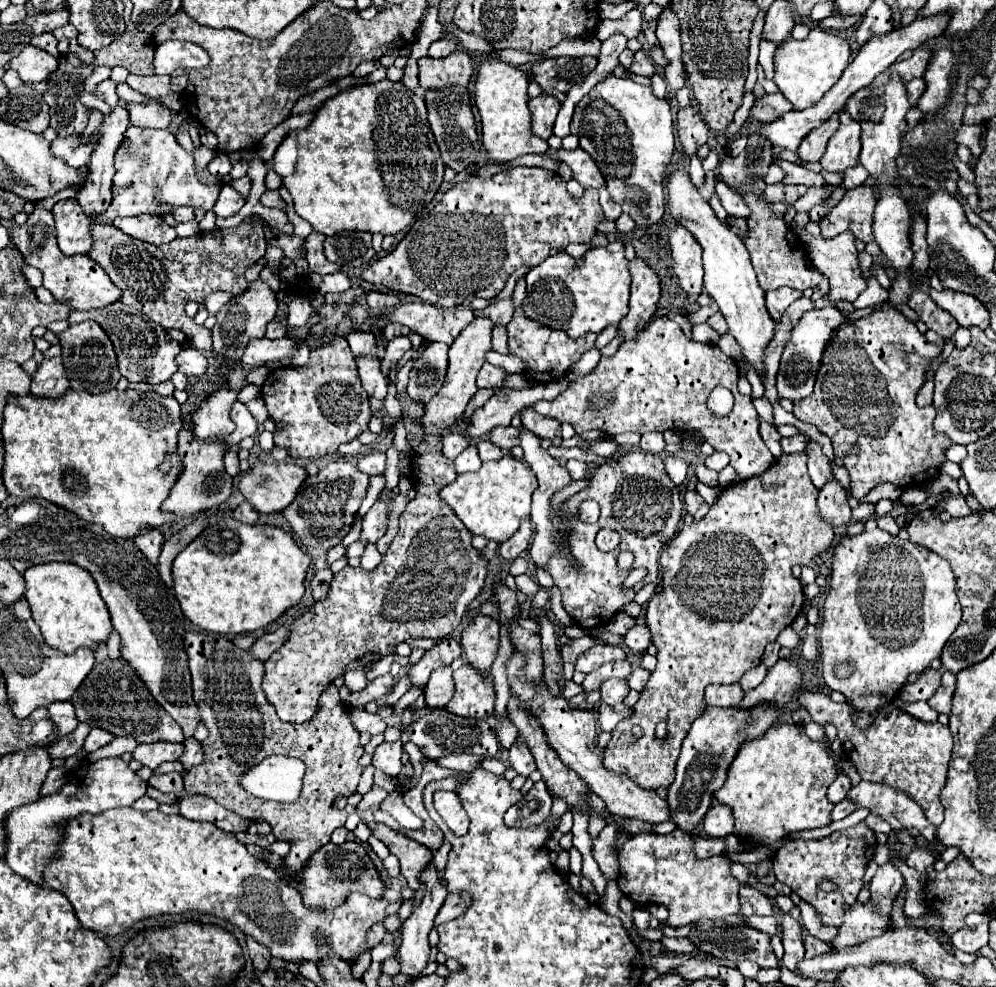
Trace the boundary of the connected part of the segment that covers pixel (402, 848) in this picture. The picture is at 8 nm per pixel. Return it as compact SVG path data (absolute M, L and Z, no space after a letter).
M375 824L373 826L373 836L377 836L381 842L387 844L391 854L395 854L401 862L401 874L407 880L407 886L412 890L417 890L421 886L421 874L429 866L433 852L425 848L423 844L413 842L411 838L401 836L399 832L387 828L385 824Z

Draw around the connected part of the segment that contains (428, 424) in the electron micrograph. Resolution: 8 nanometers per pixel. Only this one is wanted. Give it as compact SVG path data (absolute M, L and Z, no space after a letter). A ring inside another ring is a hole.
M475 318L461 334L459 338L453 342L451 350L449 350L449 368L447 368L447 376L445 382L441 386L441 390L431 398L431 402L425 406L425 416L421 420L423 426L423 436L421 440L429 446L433 446L435 450L443 448L443 436L455 426L457 418L461 416L461 412L465 410L469 398L477 392L475 386L475 378L479 368L485 362L485 352L491 350L491 330L493 330L493 322L489 318Z

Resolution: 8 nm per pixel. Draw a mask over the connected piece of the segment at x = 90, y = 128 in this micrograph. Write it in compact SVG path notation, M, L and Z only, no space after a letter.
M95 108L89 109L89 121L83 133L85 138L89 138L89 136L101 125L103 117L103 114L101 114L99 110Z

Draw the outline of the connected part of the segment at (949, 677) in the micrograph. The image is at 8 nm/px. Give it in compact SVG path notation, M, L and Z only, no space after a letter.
M945 672L943 678L941 678L941 686L939 690L927 700L929 706L937 712L943 712L943 714L949 714L951 712L951 698L953 698L953 692L955 692L955 676L951 672Z

